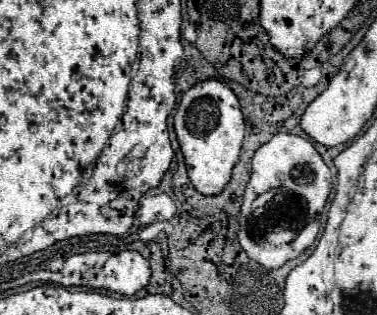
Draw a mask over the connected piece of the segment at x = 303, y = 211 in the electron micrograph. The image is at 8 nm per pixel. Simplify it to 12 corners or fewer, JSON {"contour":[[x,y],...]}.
{"contour":[[311,140],[263,144],[237,238],[273,270],[315,242],[331,170]]}

